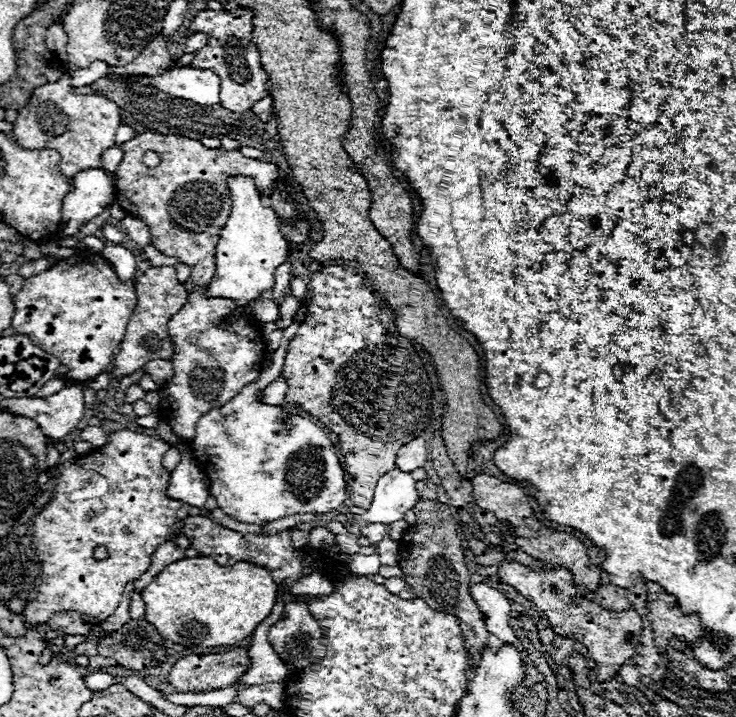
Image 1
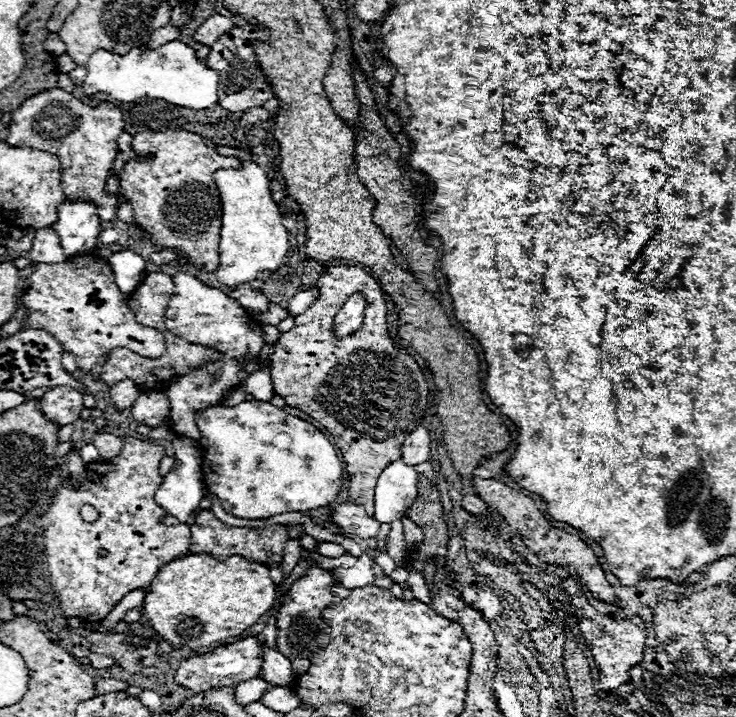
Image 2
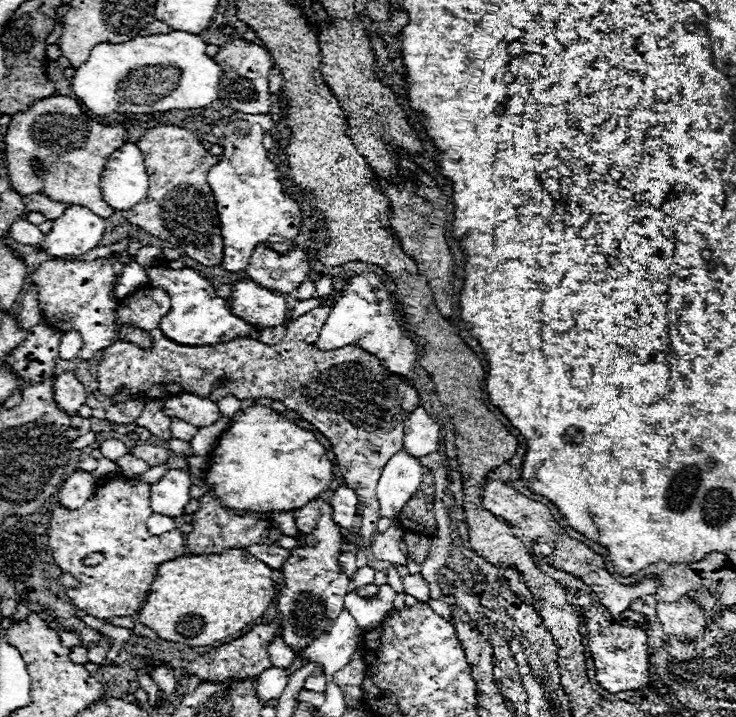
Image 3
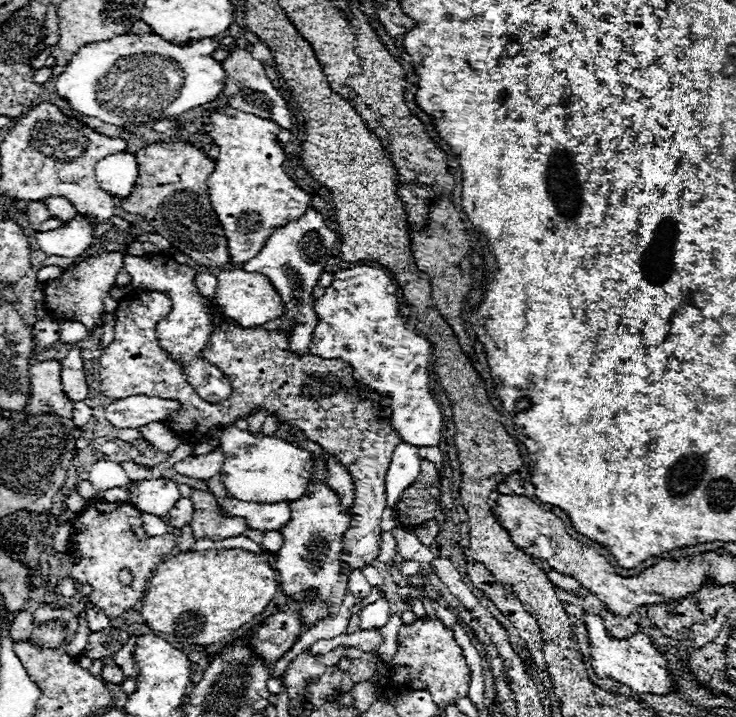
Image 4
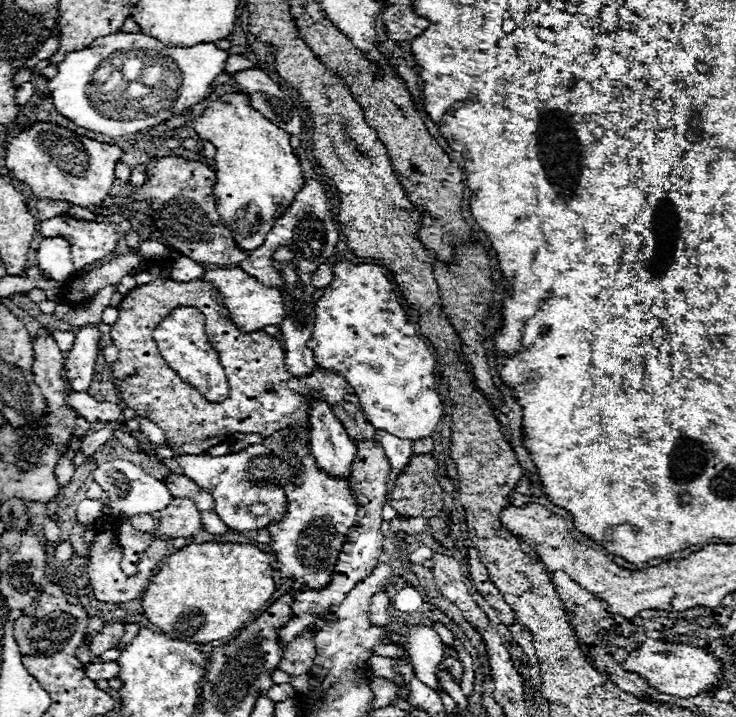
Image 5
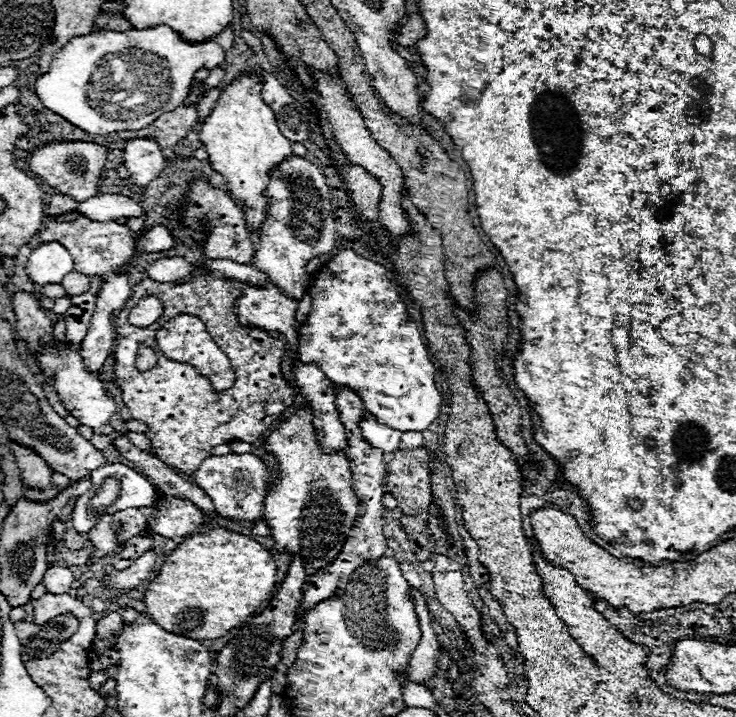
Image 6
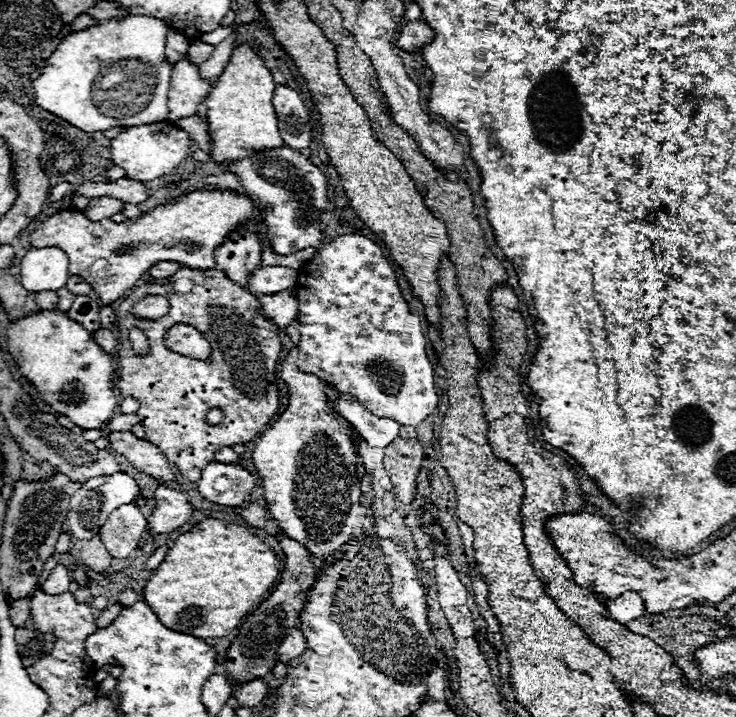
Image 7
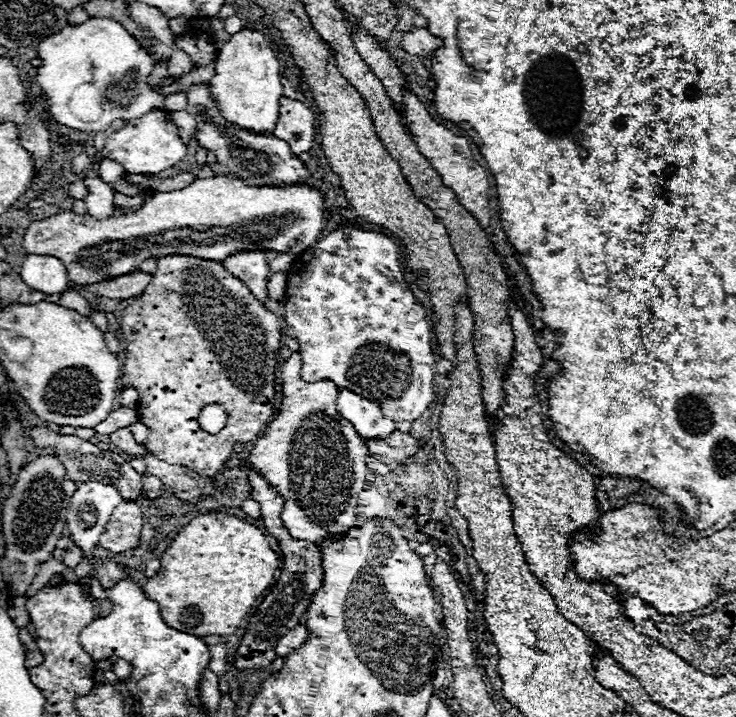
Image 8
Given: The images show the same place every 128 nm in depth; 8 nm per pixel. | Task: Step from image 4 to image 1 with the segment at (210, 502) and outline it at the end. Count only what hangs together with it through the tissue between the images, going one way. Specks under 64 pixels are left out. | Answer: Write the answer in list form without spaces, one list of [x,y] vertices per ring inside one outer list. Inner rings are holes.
[[[188,516],[182,520],[182,532],[188,536],[190,546],[204,554],[214,558],[220,566],[230,566],[236,562],[250,562],[254,566],[262,566],[266,570],[280,570],[286,572],[284,576],[286,584],[294,584],[298,580],[298,574],[302,572],[302,560],[307,557],[306,551],[292,550],[290,530],[284,530],[280,534],[240,534],[234,530],[228,530],[208,516]]]

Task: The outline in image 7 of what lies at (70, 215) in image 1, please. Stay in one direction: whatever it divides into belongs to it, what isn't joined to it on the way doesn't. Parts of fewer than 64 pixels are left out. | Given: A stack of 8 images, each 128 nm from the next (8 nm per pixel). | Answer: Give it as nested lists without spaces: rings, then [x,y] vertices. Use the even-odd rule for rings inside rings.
[[[32,248],[20,262],[20,282],[32,290],[60,290],[68,280],[68,256],[58,248]]]

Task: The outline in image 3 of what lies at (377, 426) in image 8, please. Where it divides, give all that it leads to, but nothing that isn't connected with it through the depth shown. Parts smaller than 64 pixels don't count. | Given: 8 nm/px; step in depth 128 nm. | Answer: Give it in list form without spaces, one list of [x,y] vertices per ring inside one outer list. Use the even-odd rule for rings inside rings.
[[[406,450],[396,452],[386,464],[376,496],[380,502],[380,516],[394,518],[402,506],[410,500],[410,496],[418,490],[422,480],[422,464],[418,458],[410,456]]]

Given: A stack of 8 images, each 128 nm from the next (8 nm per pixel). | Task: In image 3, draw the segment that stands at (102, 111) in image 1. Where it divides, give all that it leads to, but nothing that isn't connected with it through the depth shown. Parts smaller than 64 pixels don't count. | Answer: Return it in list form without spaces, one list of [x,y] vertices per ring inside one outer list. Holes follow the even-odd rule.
[[[68,96],[42,98],[42,100],[34,102],[26,112],[14,114],[12,122],[8,124],[8,130],[4,134],[4,144],[6,144],[4,152],[6,152],[6,170],[8,170],[10,188],[14,192],[18,192],[20,196],[30,196],[30,194],[42,192],[50,200],[64,202],[68,206],[86,206],[94,214],[98,214],[102,218],[110,218],[114,214],[114,208],[108,206],[102,198],[100,174],[102,174],[102,168],[104,168],[108,156],[112,152],[116,152],[126,140],[128,140],[126,130],[120,124],[104,126],[104,124],[90,120],[74,98],[68,98]],[[34,160],[42,162],[42,170],[32,168]]]

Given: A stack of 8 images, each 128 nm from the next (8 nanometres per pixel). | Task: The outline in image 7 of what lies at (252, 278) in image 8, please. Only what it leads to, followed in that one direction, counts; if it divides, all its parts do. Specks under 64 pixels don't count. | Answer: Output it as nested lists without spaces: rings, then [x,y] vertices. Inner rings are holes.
[[[238,230],[222,248],[218,248],[218,252],[214,252],[214,256],[218,270],[224,270],[236,284],[248,286],[250,274],[260,268],[262,244],[250,230]]]

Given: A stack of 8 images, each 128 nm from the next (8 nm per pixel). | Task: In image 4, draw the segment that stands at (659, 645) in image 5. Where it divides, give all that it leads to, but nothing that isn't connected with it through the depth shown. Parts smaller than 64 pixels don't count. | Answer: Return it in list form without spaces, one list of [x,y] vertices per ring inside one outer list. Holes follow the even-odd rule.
[[[586,613],[584,623],[588,630],[588,640],[590,640],[592,668],[598,676],[610,676],[616,682],[630,686],[634,692],[658,694],[658,696],[666,696],[672,692],[674,684],[672,684],[672,670],[668,668],[668,660],[646,634],[638,632],[630,636],[628,640],[616,640],[606,634],[599,616]]]

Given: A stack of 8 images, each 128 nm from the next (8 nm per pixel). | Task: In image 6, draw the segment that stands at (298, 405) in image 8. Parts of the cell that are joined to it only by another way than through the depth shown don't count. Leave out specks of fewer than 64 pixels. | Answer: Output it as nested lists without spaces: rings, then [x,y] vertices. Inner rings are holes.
[[[242,288],[242,296],[234,306],[238,320],[246,326],[262,330],[280,330],[288,340],[290,360],[298,356],[299,336],[294,327],[298,300],[282,294],[280,288]],[[304,404],[300,410],[296,410],[290,418],[280,422],[270,436],[264,442],[264,448],[276,458],[280,474],[274,480],[272,488],[266,494],[264,500],[264,520],[270,526],[270,536],[276,542],[276,548],[286,550],[286,552],[298,552],[304,560],[304,568],[314,568],[320,570],[326,564],[330,564],[338,552],[342,552],[342,546],[348,538],[348,532],[358,516],[360,510],[360,500],[356,492],[352,490],[352,472],[350,472],[350,462],[344,452],[332,452],[324,454],[320,450],[316,430],[314,430],[314,414],[308,404]]]

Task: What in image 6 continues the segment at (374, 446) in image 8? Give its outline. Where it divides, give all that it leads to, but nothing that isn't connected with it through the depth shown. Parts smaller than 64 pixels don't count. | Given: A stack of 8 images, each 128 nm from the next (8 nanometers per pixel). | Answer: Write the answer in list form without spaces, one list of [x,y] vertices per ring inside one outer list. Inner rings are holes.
[[[426,448],[416,450],[396,450],[394,458],[386,464],[386,492],[392,492],[392,496],[398,500],[398,510],[404,514],[422,514],[430,506],[430,468],[428,468],[428,452]]]

